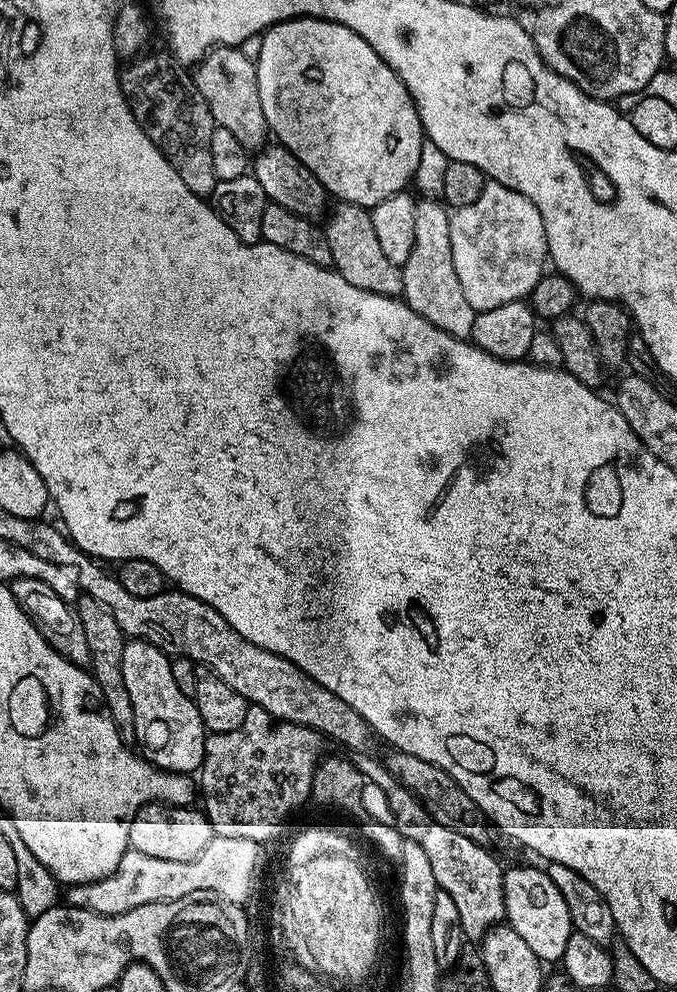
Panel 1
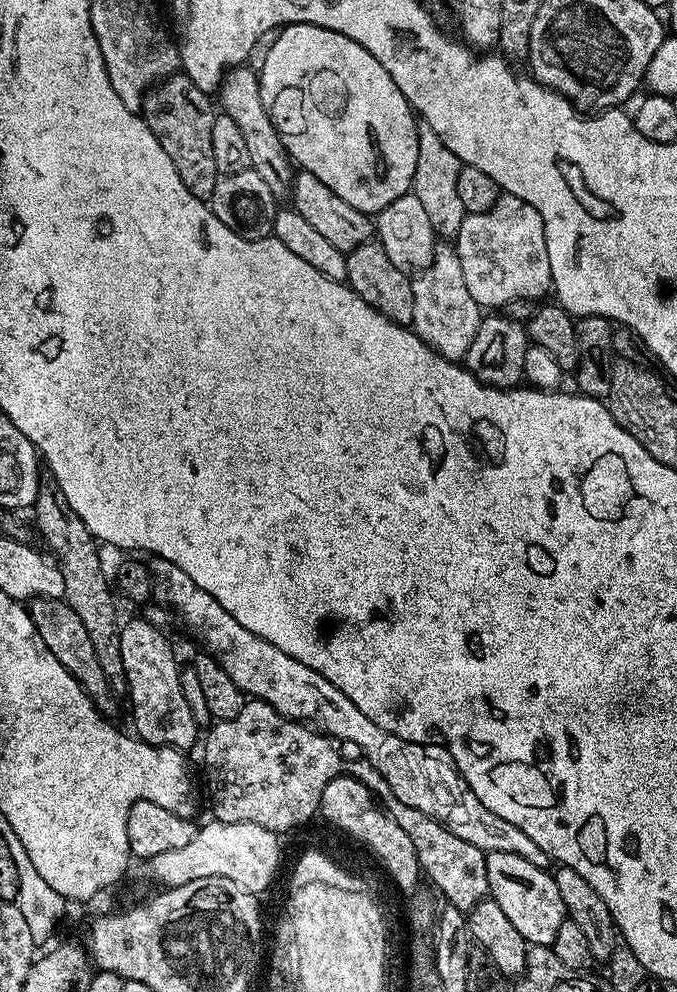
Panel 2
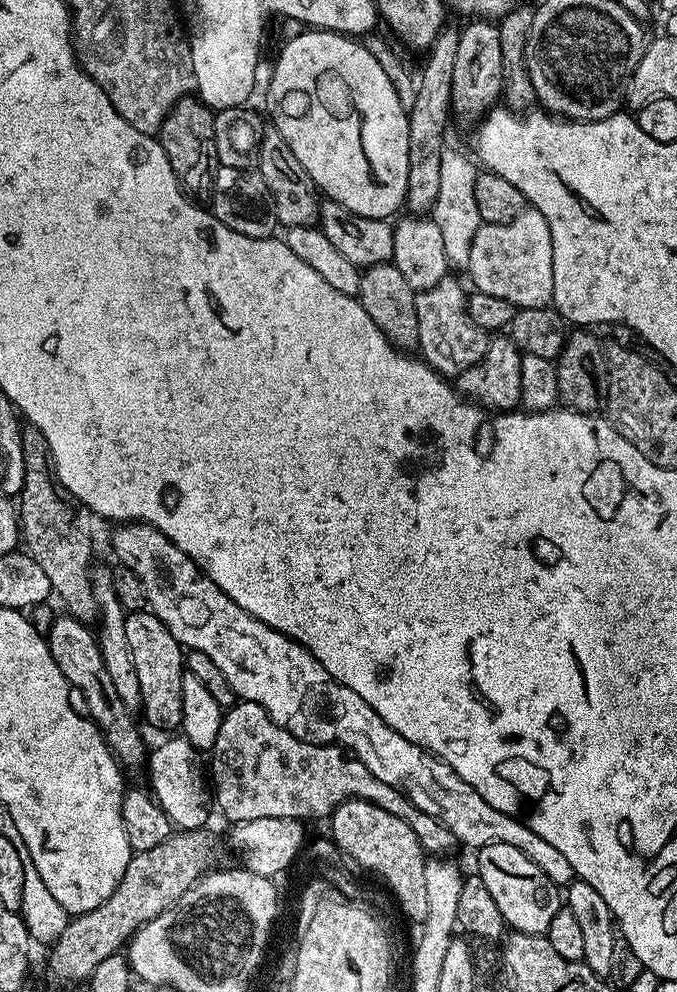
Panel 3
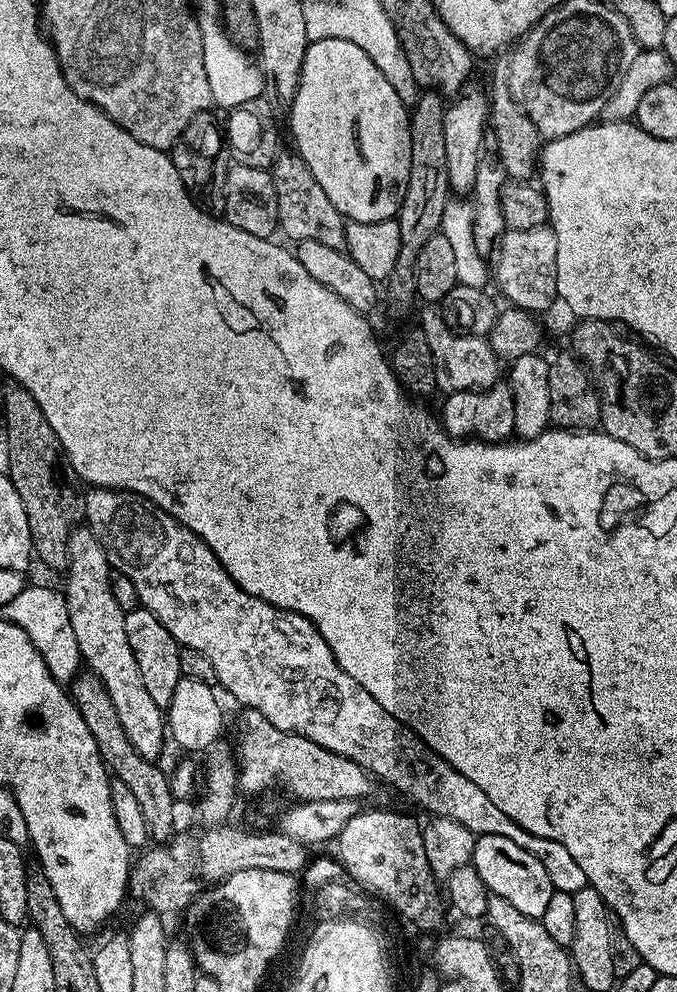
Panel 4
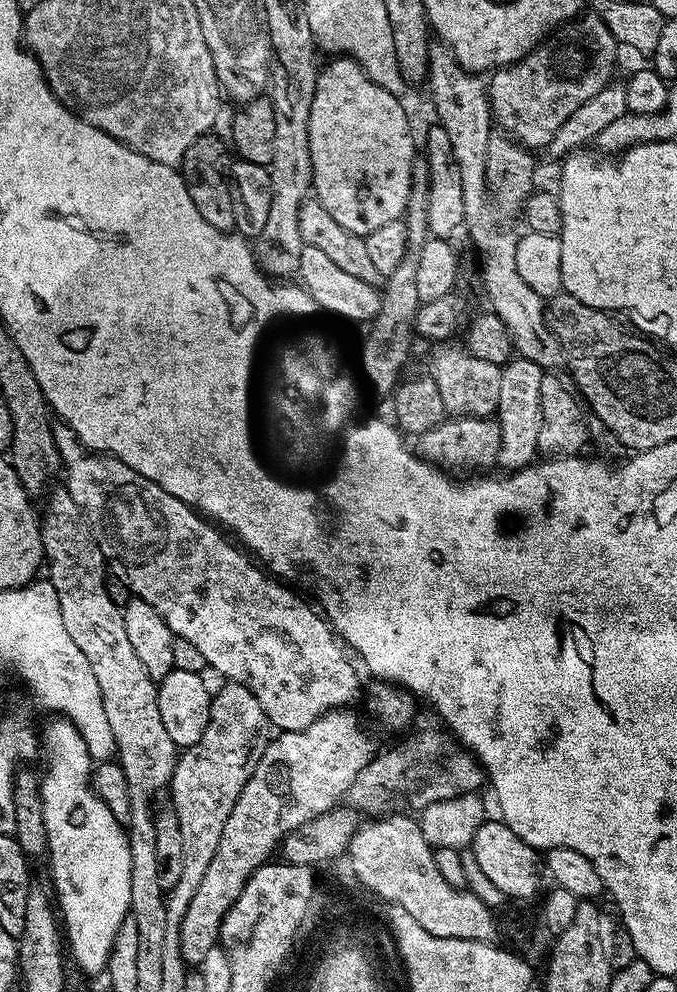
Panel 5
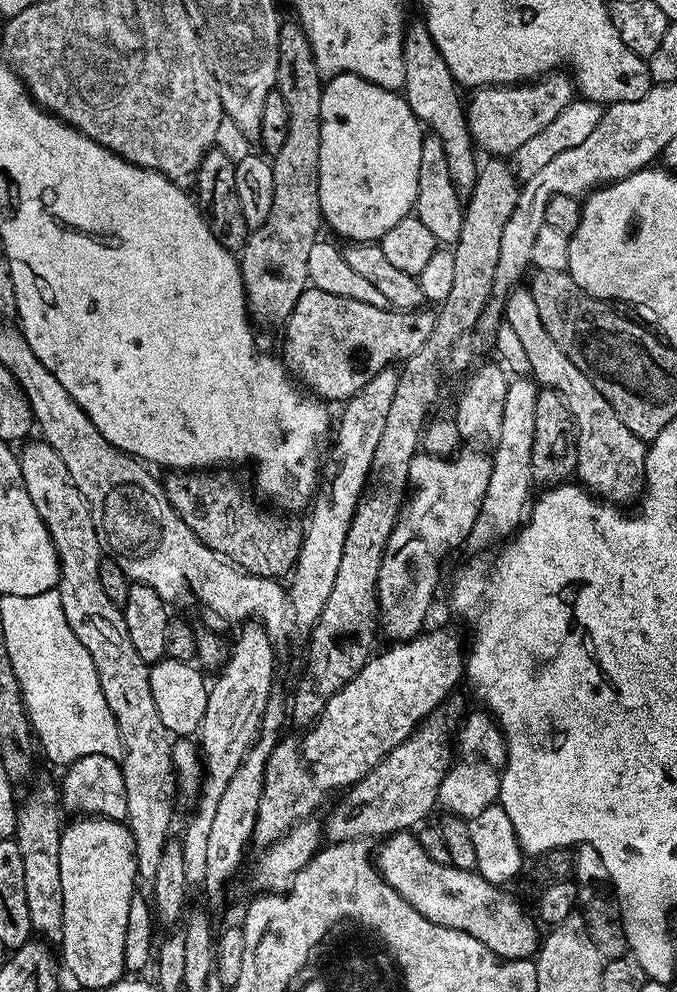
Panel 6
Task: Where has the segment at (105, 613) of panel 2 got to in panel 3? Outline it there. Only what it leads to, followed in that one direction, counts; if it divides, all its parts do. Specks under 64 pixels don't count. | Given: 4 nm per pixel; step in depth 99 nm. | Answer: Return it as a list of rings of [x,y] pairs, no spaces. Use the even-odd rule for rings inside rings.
[[[28,426],[22,431],[22,460],[24,462],[24,481],[18,497],[18,515],[20,518],[20,535],[23,547],[29,556],[38,562],[38,567],[50,578],[53,593],[65,604],[67,615],[82,623],[91,625],[97,619],[98,609],[94,590],[92,589],[92,523],[94,517],[90,509],[81,500],[76,500],[58,478],[54,454],[50,442],[42,438],[42,430]]]

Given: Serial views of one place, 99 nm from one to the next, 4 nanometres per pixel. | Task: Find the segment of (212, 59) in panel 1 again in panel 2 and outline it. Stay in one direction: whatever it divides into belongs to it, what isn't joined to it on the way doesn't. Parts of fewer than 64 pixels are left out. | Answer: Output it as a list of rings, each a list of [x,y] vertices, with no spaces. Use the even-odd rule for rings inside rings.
[[[248,66],[231,69],[218,89],[218,104],[223,115],[234,118],[238,130],[242,130],[242,138],[246,138],[246,148],[250,150],[251,168],[265,180],[277,198],[287,197],[294,179],[294,161],[285,150],[274,122],[266,114],[266,106],[262,106],[259,75],[253,69],[251,72]]]

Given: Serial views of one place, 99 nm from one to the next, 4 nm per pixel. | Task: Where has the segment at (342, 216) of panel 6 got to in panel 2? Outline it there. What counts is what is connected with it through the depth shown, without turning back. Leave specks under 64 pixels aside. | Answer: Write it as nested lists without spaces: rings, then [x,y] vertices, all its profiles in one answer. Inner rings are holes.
[[[290,24],[275,36],[276,41],[264,56],[264,65],[258,68],[260,97],[293,161],[303,171],[314,174],[318,182],[326,182],[342,202],[350,202],[359,212],[375,214],[390,206],[394,198],[409,195],[418,166],[417,117],[402,90],[394,86],[386,66],[346,34],[322,26]]]

